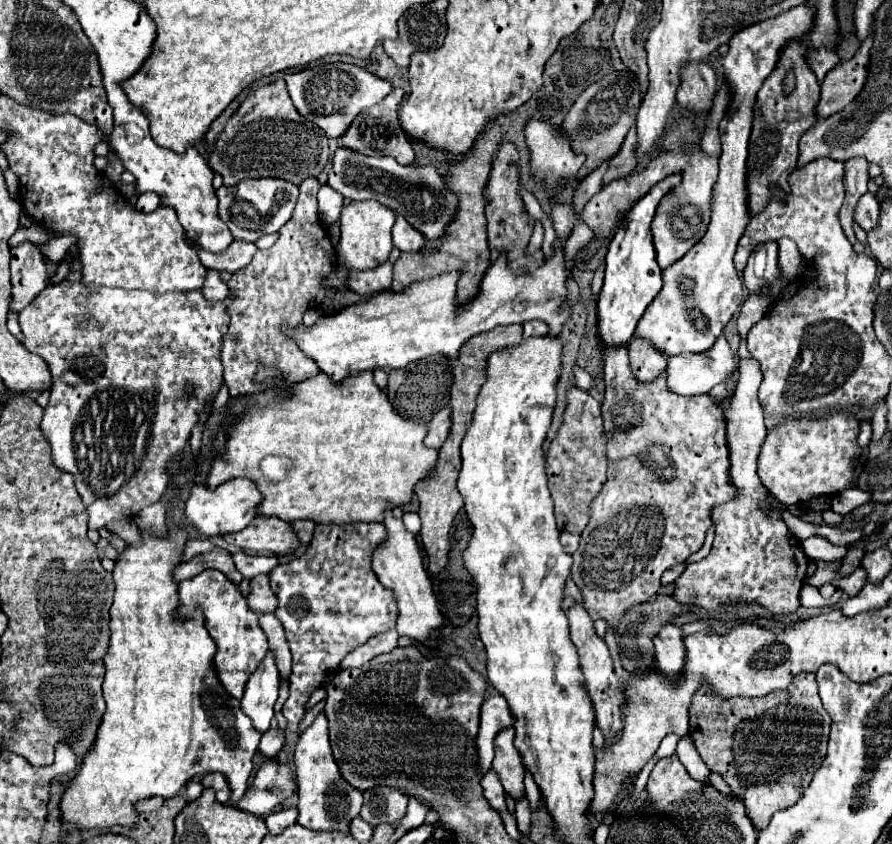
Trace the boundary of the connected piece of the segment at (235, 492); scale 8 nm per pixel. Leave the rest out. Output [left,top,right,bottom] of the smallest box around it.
[185,479,261,537]

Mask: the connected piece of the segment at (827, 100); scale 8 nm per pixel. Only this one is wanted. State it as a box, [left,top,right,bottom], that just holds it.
[817,37,871,117]

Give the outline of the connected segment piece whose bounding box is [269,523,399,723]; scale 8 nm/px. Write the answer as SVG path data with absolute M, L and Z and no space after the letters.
M329 523L329 525L317 525L315 527L315 535L313 535L313 539L311 539L311 545L301 553L301 555L297 555L295 559L291 559L289 563L281 563L281 565L277 565L273 571L271 571L271 587L273 587L273 591L277 593L277 597L279 597L279 607L277 607L277 611L275 611L275 615L279 617L279 621L283 623L283 627L285 627L285 633L287 633L287 639L289 639L289 647L291 647L291 653L293 653L293 673L291 673L291 679L289 679L289 699L285 701L285 705L283 705L283 715L285 715L285 719L289 721L289 723L299 723L301 719L303 719L303 705L305 705L305 701L309 699L309 695L311 695L311 691L313 689L317 689L317 687L321 687L323 683L325 683L325 679L327 679L327 675L331 675L331 673L335 673L337 669L339 669L339 663L345 659L345 655L347 653L351 653L353 649L357 649L359 645L363 645L367 639L371 639L373 635L379 635L379 633L385 633L385 631L389 631L389 629L393 629L395 627L395 623L397 623L397 613L399 613L399 607L397 607L397 603L395 603L395 593L391 591L391 589L385 589L381 583L379 583L379 579L377 579L377 575L371 571L371 545L373 543L379 543L379 541L385 541L387 539L387 530L381 523L357 523L357 525L353 525L353 527L349 527L349 525L337 525L337 523Z

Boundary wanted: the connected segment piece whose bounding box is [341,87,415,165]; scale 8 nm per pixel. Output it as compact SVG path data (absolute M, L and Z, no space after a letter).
M395 87L385 99L383 103L377 103L375 107L369 107L365 111L365 117L367 119L355 119L351 123L351 127L347 129L347 133L341 137L343 145L345 147L351 147L351 149L357 149L361 151L363 155L371 155L371 157L385 157L385 155L391 155L395 157L401 165L413 165L415 161L415 153L413 153L413 145L411 145L411 139L407 137L407 133L401 129L399 125L399 107L401 107L401 101L405 97L405 91L401 87Z

